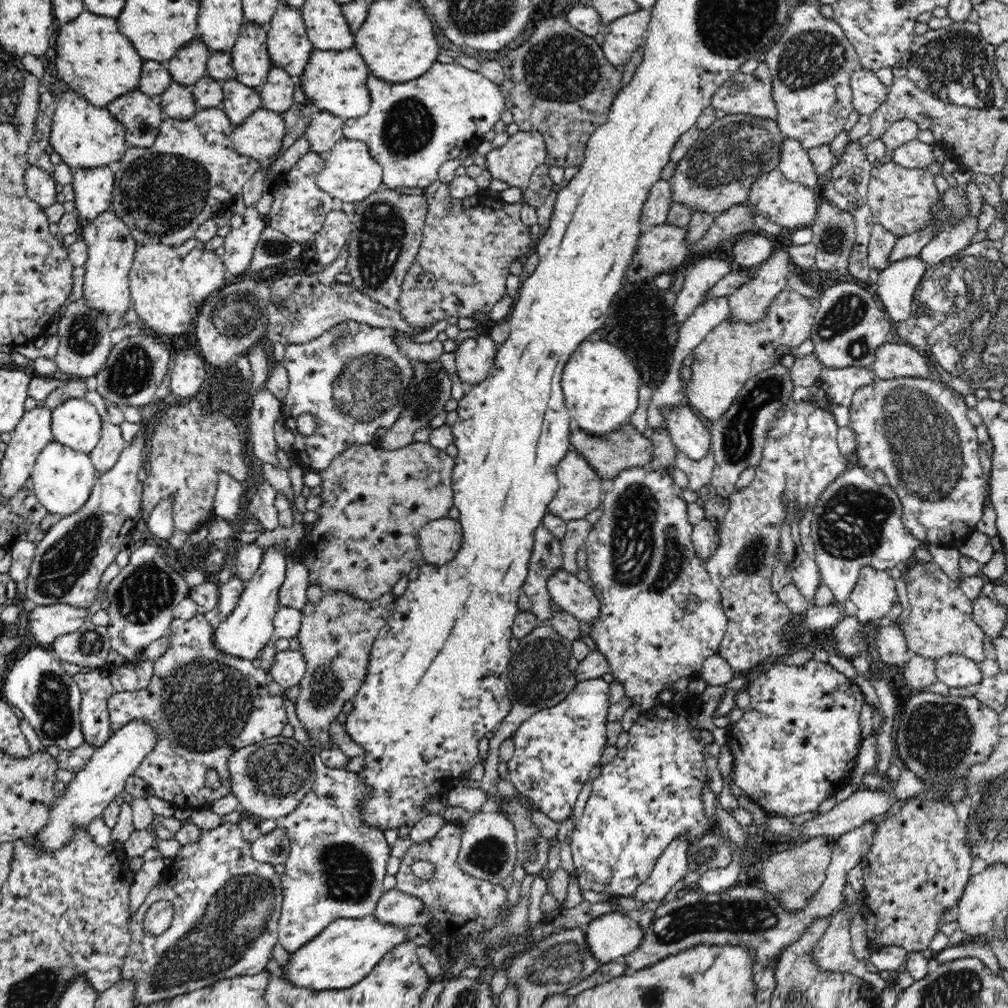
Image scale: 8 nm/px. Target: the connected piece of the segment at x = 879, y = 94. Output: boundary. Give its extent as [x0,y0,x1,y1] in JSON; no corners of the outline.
[850,70,888,115]

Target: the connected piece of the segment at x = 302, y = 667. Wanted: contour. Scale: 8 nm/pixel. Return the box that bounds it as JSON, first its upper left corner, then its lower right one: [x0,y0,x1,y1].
[268,649,306,690]

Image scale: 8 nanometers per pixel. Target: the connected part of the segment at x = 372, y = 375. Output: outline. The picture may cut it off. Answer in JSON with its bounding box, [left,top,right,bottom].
[281,320,414,474]

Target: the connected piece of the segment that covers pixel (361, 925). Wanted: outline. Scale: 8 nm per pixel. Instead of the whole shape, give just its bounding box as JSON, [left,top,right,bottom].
[276,914,408,991]

